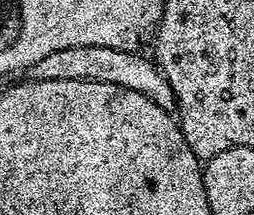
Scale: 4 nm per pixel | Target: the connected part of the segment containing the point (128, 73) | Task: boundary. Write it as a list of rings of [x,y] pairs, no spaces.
[[[60,48],[60,52],[52,52],[44,56],[28,71],[29,81],[40,80],[92,80],[104,84],[116,84],[120,88],[128,88],[131,92],[140,92],[140,96],[148,96],[160,108],[173,111],[176,103],[174,93],[166,80],[164,80],[157,65],[142,52],[133,50],[120,50],[118,48]]]

